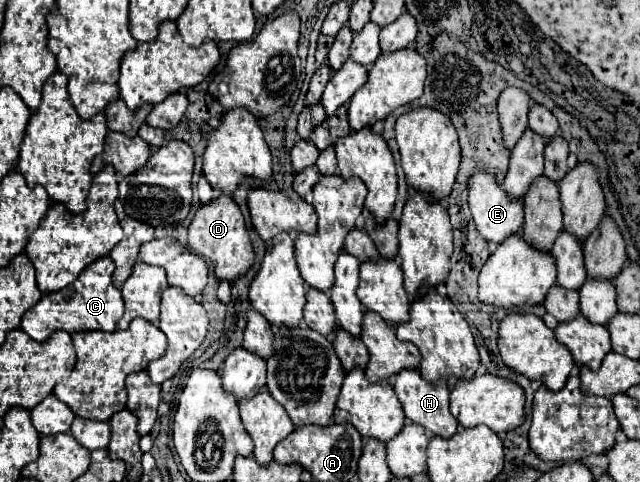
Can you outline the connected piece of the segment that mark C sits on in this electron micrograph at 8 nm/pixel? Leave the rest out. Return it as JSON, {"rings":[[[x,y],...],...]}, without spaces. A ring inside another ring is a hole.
{"rings":[[[100,257],[98,261],[88,265],[72,285],[54,293],[44,293],[42,299],[24,313],[20,329],[36,341],[46,341],[48,335],[58,329],[66,333],[92,329],[114,331],[118,327],[118,319],[124,313],[124,301],[120,289],[112,283],[112,271],[114,261],[110,257]]]}

